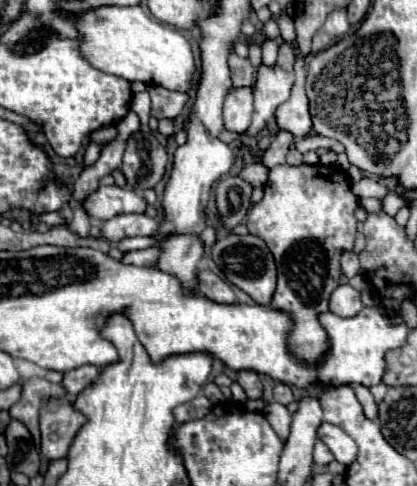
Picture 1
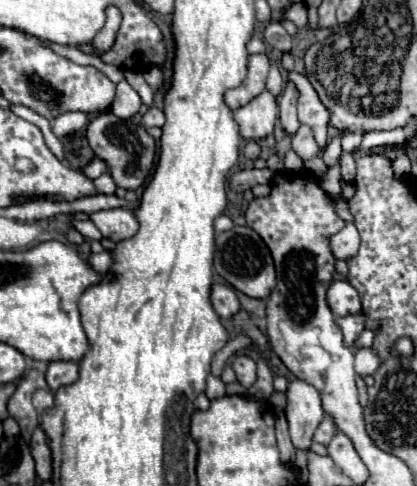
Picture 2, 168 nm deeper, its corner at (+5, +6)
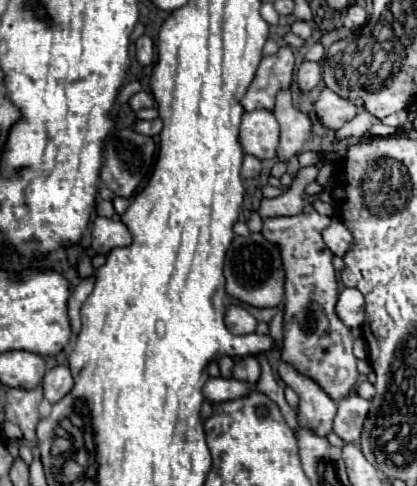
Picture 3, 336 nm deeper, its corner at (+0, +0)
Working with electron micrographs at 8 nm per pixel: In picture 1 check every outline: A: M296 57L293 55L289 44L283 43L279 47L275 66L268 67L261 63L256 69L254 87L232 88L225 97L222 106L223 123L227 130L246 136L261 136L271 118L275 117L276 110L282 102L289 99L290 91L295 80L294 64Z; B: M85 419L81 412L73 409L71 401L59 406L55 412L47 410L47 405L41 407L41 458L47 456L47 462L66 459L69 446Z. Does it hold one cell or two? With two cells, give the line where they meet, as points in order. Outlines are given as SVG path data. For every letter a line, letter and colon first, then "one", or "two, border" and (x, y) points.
A: two, border (254, 87), (251, 120), (243, 133)
B: one

